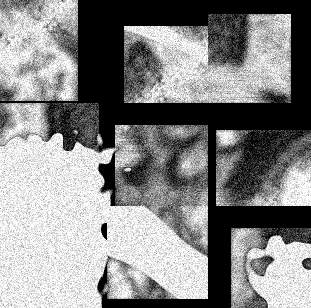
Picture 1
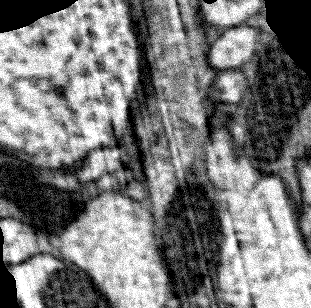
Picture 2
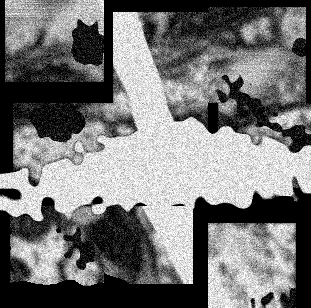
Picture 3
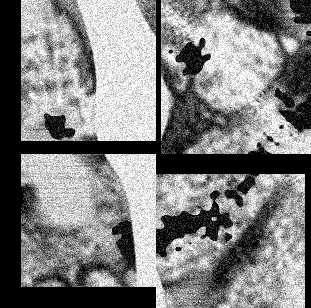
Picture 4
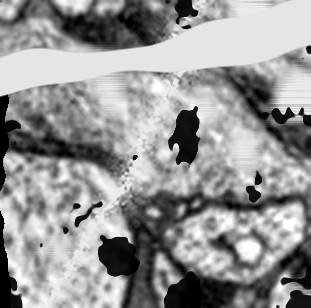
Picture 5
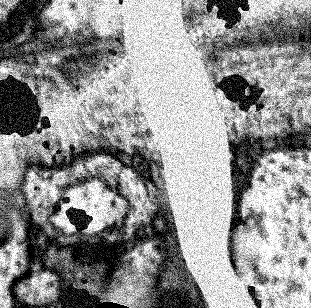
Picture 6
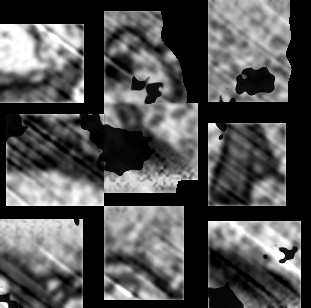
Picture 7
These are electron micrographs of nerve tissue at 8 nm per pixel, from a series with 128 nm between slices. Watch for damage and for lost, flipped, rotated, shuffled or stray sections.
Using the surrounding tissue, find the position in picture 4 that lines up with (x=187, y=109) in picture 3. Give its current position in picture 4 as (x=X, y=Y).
(x=199, y=143)

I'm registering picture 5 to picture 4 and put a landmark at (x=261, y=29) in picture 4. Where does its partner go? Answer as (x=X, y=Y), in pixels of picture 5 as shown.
(x=298, y=247)

